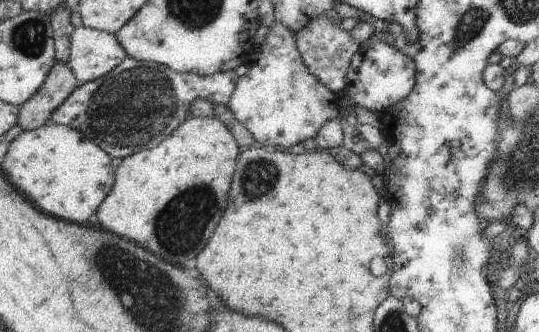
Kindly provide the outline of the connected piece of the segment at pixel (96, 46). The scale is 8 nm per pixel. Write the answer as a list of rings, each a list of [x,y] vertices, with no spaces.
[[[82,27],[73,30],[67,64],[82,84],[106,76],[127,56],[114,34]]]

